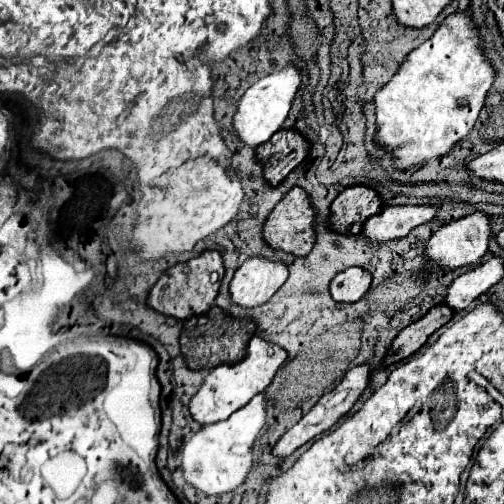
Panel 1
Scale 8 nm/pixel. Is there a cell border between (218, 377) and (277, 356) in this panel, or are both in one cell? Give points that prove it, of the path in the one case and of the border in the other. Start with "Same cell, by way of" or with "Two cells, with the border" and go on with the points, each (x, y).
Same cell, by way of (231, 379)

